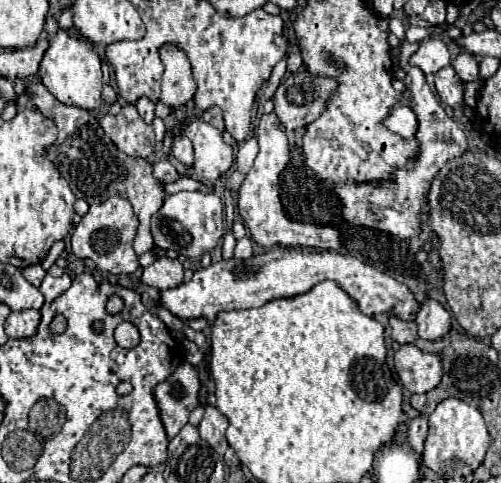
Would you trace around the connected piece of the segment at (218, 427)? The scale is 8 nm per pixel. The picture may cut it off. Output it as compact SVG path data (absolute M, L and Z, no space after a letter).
M206 406L204 408L204 418L198 426L202 440L206 440L218 454L224 454L228 450L228 442L226 442L226 428L228 428L228 420L224 414L218 412L216 406Z

